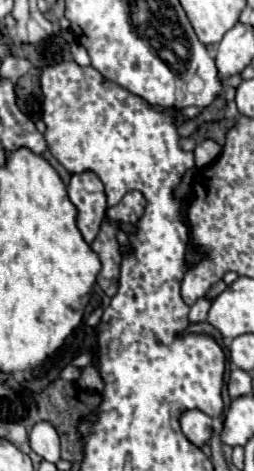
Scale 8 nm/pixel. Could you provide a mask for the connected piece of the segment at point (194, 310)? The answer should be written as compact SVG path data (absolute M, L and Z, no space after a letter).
M201 297L189 311L189 323L199 323L199 321L205 321L207 319L207 311L211 307L211 301Z

